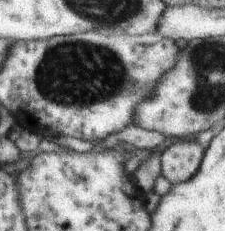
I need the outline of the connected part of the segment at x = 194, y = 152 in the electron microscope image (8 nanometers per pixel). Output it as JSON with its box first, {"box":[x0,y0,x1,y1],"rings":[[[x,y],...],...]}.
{"box":[162,142,206,184],"rings":[[[175,142],[162,155],[162,175],[171,184],[189,181],[201,167],[206,148],[197,142]]]}

